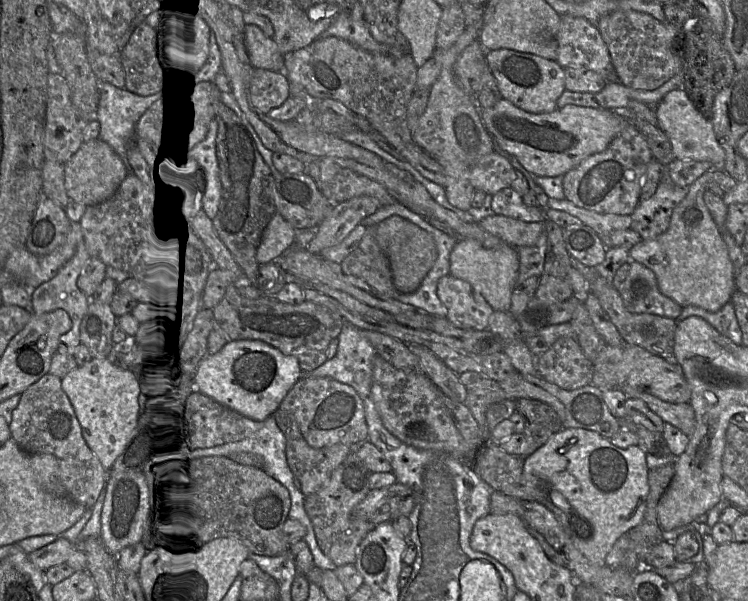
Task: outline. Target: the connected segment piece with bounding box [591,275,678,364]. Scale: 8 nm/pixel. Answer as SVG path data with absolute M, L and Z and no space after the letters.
M601 275L591 282L591 292L598 298L601 307L616 326L626 344L639 346L651 354L665 359L670 364L677 363L674 354L674 338L678 321L654 314L628 312L617 289Z

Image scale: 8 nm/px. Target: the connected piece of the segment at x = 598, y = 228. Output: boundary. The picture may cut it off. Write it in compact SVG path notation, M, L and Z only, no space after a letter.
M549 197L547 206L577 217L584 225L592 228L597 234L629 229L632 223L631 215L599 214L580 208L567 199L560 200Z

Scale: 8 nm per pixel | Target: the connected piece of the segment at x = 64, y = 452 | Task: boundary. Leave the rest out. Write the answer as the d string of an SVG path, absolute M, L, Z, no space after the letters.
M50 373L30 385L12 412L9 423L11 438L32 454L53 455L59 464L59 486L74 502L91 509L105 492L108 471L85 442L74 408L63 391L61 379Z

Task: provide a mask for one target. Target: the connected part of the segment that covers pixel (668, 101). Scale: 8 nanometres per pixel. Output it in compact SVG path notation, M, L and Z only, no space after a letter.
M683 89L668 92L653 107L658 120L658 128L669 138L676 160L706 161L710 162L715 170L724 171L725 151L715 136L711 120L698 111Z

